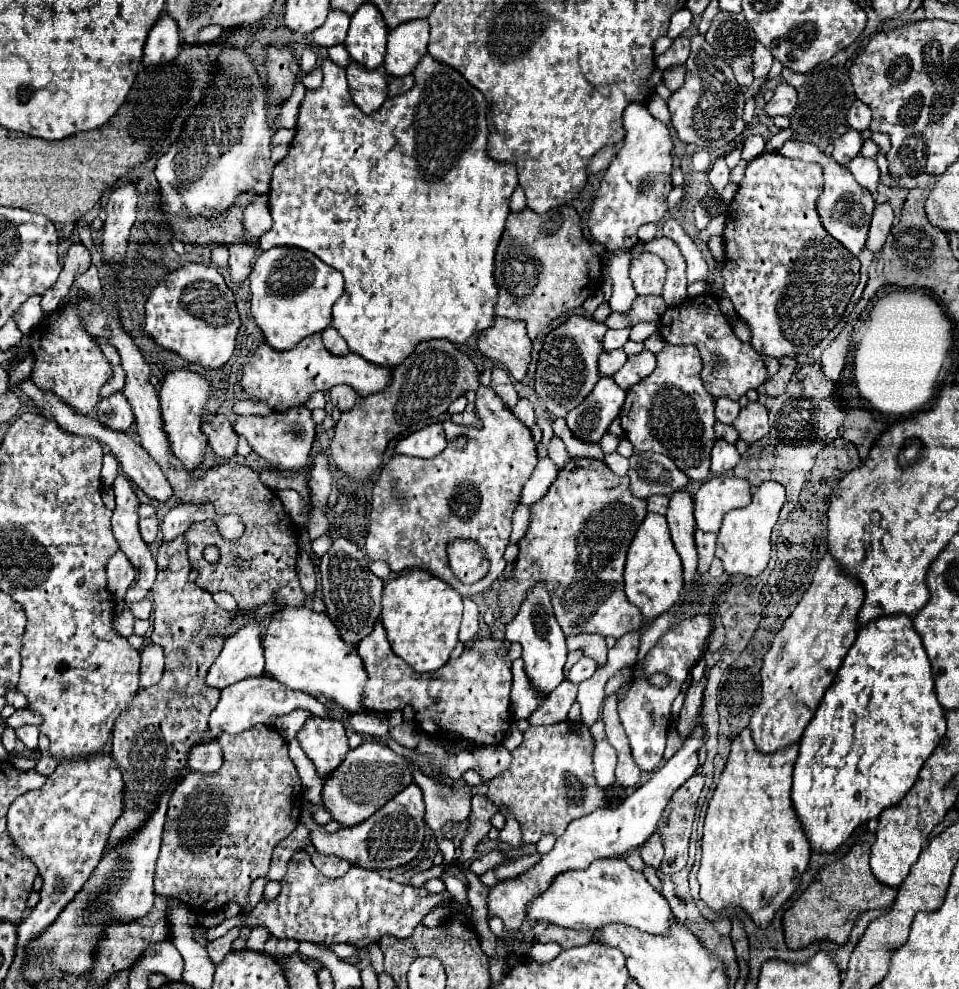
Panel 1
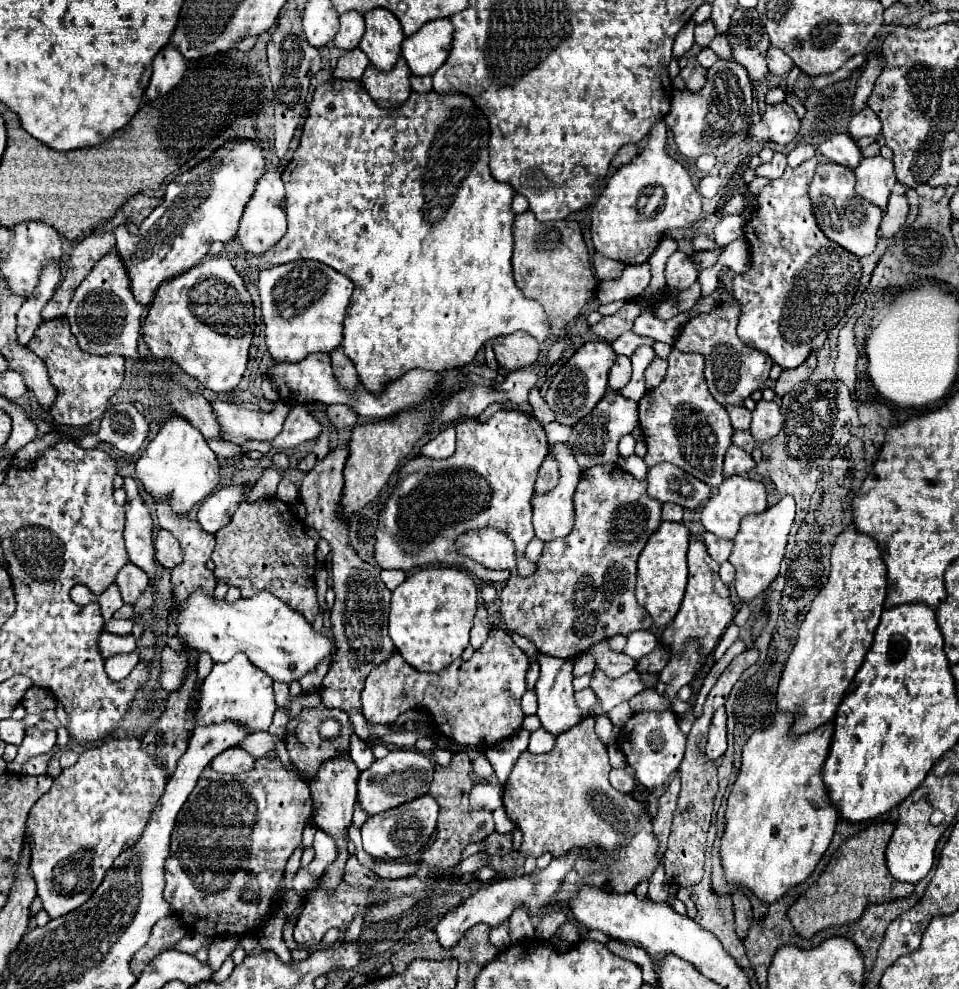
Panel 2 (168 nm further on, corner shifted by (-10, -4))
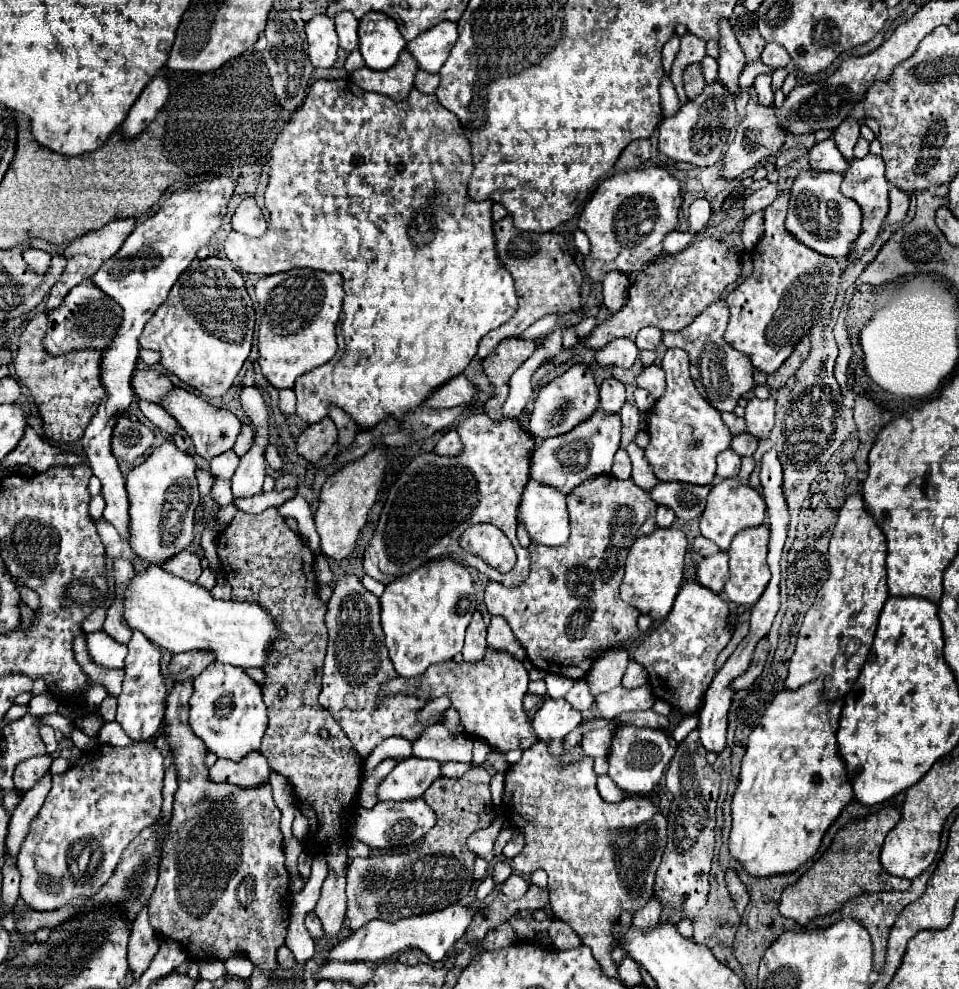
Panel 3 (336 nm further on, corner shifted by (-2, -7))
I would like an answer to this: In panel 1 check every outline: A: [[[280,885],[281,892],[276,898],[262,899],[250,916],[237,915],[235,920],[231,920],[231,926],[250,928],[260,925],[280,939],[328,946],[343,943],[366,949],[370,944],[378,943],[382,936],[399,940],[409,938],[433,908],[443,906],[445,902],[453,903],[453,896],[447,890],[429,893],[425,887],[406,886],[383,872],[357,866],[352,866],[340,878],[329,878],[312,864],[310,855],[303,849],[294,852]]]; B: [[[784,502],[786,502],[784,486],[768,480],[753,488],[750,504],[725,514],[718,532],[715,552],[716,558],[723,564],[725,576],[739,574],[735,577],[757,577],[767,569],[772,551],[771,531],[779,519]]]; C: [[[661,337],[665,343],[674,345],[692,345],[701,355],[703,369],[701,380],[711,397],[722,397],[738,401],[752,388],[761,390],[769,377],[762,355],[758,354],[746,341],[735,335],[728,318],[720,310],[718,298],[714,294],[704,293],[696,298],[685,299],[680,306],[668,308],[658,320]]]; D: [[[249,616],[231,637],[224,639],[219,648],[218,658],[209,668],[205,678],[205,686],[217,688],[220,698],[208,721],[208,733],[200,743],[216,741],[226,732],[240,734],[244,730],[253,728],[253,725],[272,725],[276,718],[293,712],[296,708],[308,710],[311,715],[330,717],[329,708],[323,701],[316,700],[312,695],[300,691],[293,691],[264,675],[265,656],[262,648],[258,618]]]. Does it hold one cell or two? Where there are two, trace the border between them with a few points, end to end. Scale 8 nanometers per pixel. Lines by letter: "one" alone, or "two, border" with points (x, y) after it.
A: one
B: one
C: one
D: two, border (263, 675), (241, 679), (220, 691)

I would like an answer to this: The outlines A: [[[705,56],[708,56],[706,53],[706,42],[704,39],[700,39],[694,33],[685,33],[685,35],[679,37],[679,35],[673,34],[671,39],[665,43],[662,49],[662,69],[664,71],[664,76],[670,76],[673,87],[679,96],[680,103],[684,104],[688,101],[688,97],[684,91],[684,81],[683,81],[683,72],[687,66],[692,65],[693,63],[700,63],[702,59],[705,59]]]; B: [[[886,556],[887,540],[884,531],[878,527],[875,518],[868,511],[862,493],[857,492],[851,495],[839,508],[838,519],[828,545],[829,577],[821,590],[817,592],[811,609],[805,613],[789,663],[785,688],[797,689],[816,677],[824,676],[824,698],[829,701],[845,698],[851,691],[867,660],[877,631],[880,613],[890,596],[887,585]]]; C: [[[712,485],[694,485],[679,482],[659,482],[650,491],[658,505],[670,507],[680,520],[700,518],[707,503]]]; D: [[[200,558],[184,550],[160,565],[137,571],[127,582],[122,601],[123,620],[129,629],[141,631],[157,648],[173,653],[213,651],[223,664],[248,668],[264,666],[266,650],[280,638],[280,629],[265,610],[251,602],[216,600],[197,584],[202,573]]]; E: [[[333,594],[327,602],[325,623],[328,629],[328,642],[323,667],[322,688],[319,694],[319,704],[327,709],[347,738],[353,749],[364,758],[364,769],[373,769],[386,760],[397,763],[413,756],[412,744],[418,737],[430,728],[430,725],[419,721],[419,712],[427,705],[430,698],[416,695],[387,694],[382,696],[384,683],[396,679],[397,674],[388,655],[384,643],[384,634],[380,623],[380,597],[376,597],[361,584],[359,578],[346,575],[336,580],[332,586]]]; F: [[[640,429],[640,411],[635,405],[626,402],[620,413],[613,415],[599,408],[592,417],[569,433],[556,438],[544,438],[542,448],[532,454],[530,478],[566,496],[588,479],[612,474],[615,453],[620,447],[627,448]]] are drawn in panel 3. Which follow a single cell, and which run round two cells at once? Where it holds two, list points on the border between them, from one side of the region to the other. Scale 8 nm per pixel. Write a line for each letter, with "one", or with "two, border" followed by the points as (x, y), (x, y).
A: two, border (680, 37), (679, 47), (672, 61), (670, 75)
B: one
C: one
D: two, border (162, 566), (164, 570), (176, 576), (184, 578), (189, 582), (195, 582)
E: two, border (411, 744), (402, 736), (389, 736), (384, 738), (364, 758)
F: two, border (618, 413), (621, 424), (620, 446)

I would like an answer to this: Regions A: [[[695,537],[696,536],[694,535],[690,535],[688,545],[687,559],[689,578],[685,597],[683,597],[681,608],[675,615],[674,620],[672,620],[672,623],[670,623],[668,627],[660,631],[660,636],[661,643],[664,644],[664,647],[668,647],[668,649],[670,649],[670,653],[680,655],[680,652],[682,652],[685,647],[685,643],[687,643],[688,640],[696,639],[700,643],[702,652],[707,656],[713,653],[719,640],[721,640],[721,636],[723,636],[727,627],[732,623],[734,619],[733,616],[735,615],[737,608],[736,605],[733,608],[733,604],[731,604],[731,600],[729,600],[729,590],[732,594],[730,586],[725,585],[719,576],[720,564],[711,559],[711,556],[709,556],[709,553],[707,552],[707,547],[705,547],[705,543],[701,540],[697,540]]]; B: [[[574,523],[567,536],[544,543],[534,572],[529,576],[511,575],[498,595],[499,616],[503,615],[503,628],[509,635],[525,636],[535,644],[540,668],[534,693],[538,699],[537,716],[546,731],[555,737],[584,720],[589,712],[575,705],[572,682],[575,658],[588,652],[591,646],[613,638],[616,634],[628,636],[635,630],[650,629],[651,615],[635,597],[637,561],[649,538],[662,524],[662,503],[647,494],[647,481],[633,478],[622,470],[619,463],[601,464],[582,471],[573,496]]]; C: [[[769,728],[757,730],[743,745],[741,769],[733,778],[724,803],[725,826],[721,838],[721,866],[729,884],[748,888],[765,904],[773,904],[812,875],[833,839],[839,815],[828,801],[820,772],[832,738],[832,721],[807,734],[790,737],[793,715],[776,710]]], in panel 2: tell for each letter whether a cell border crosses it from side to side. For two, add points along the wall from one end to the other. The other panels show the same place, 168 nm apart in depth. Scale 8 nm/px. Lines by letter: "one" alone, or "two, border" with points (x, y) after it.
A: one
B: two, border (539, 652), (542, 651), (556, 657), (572, 657), (574, 659)
C: one

